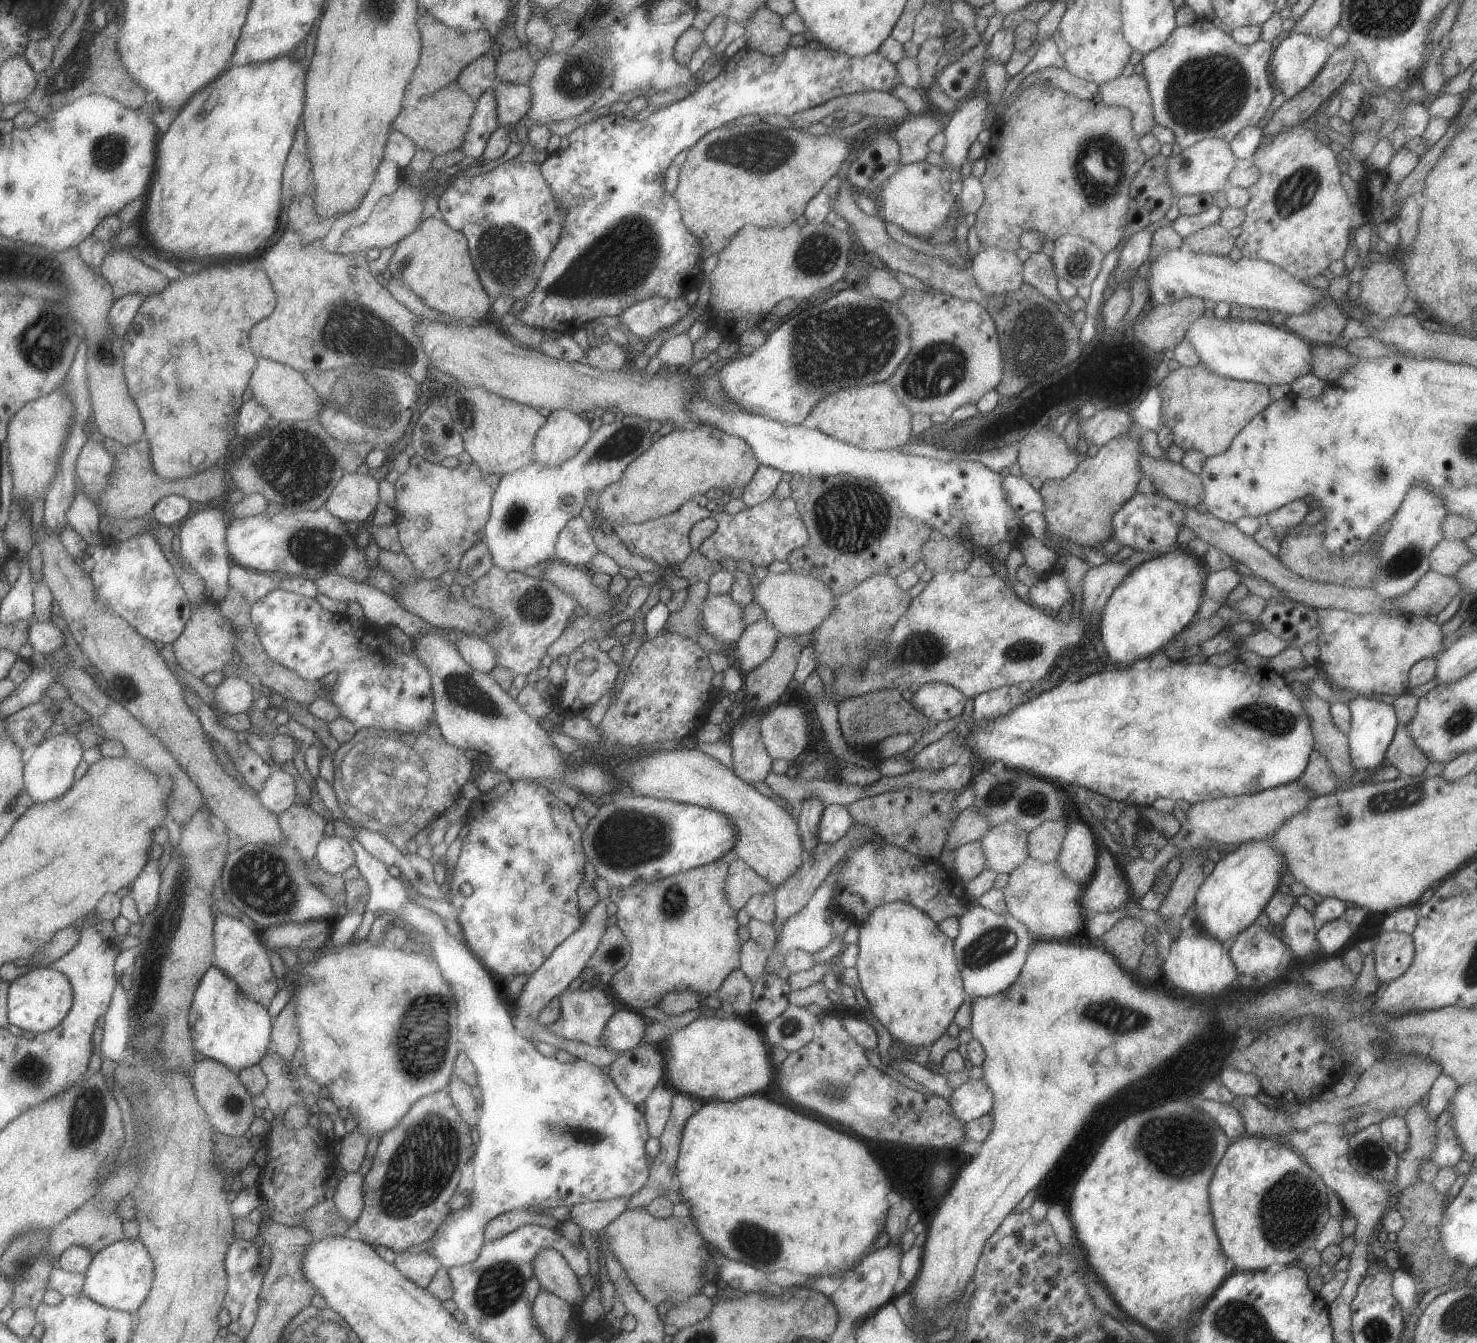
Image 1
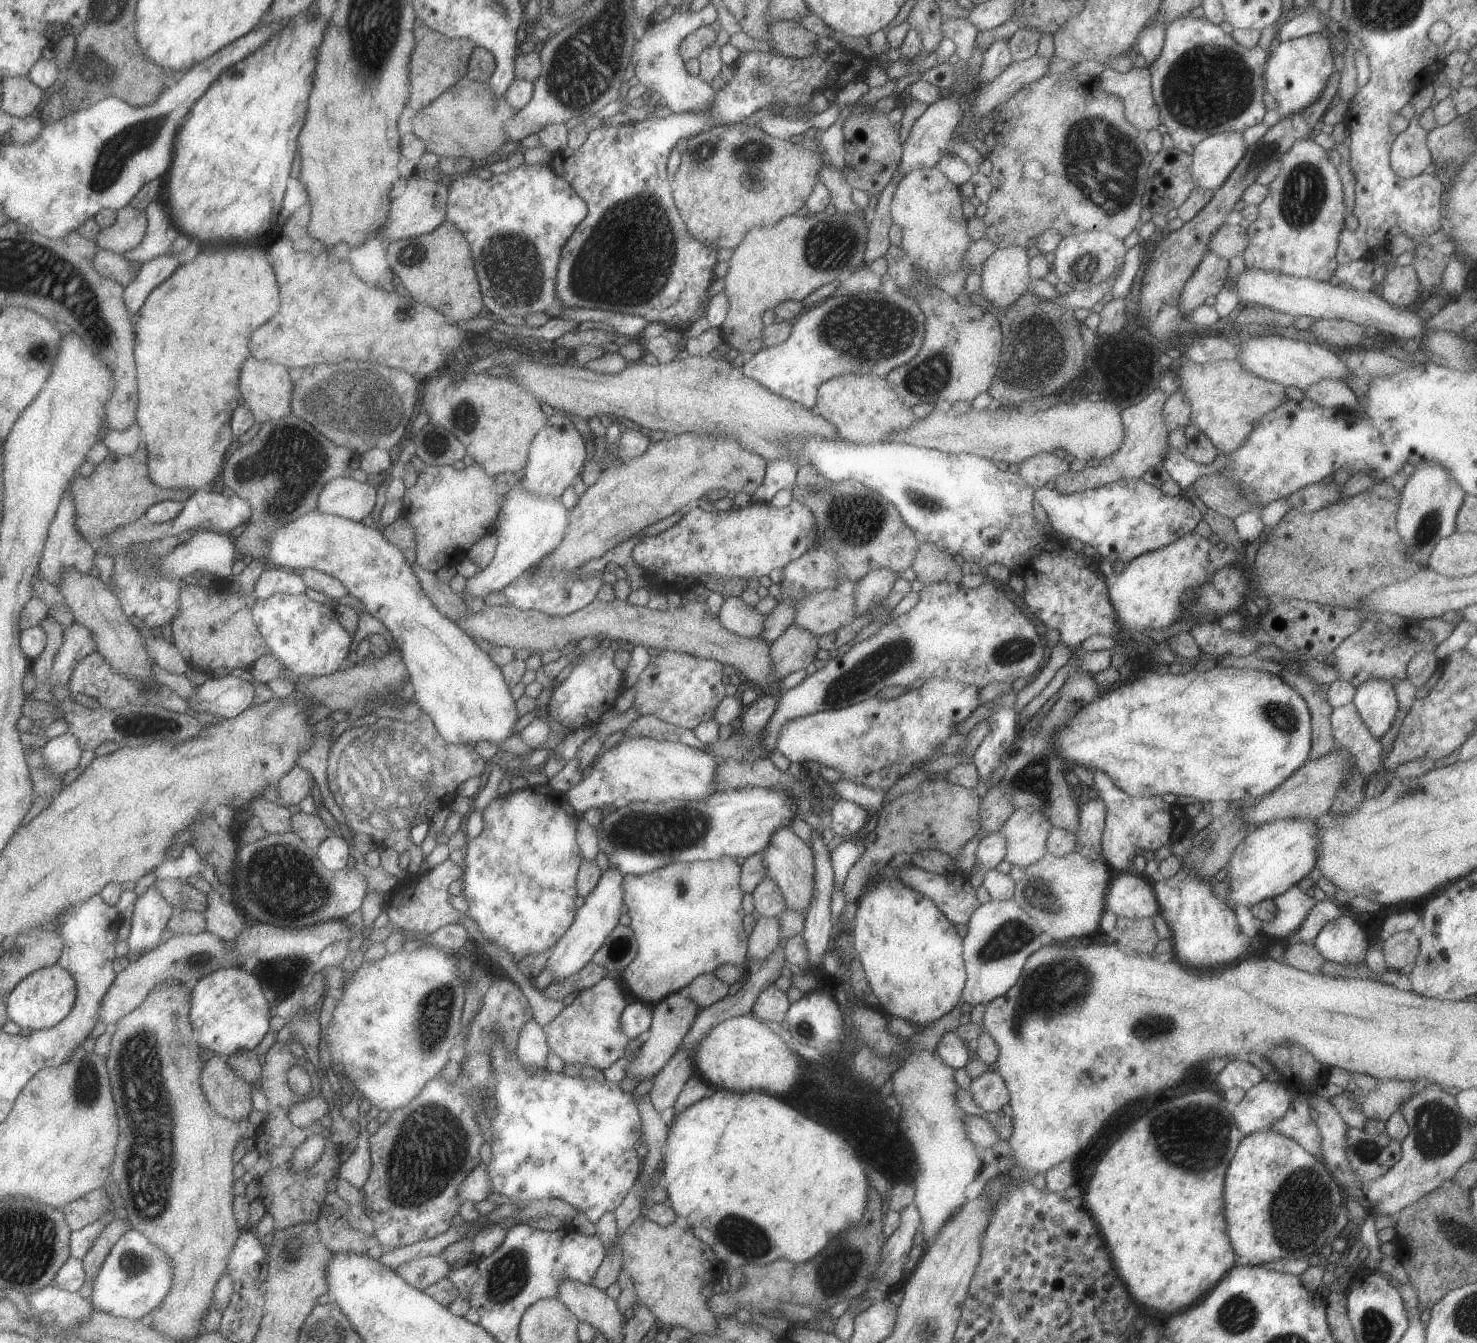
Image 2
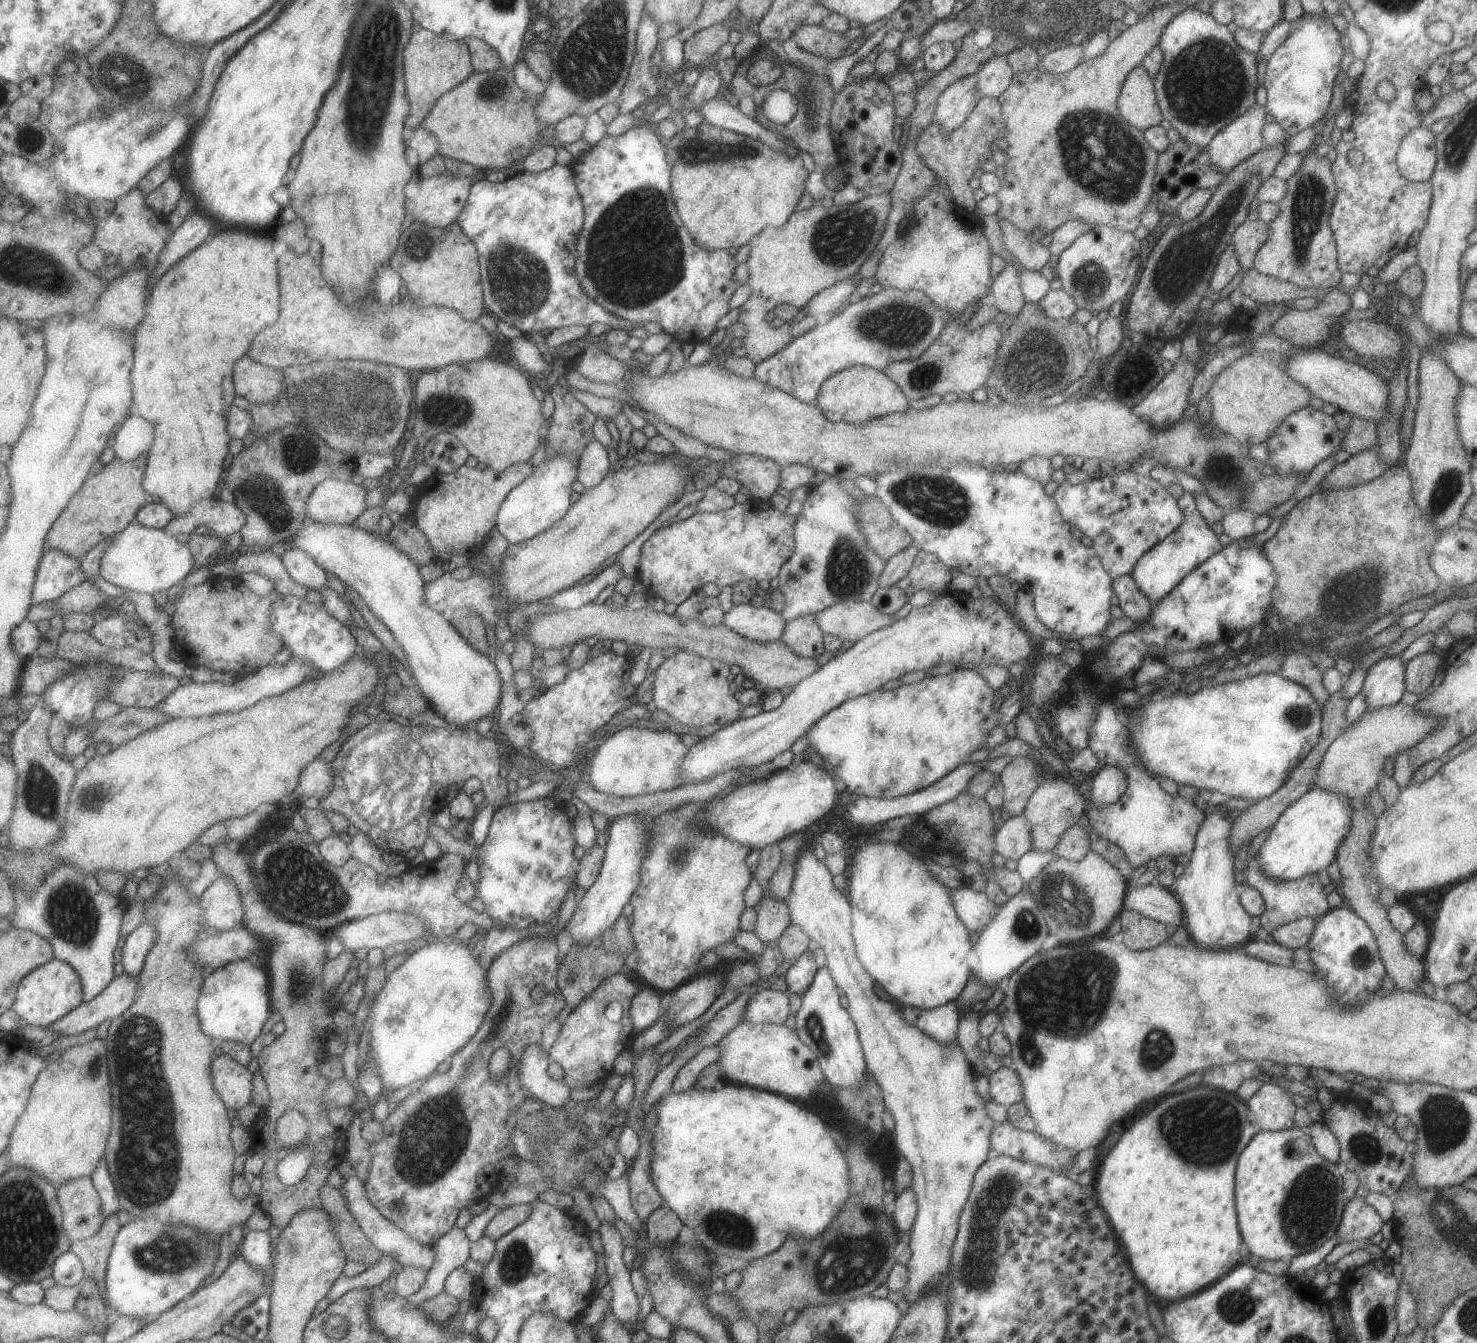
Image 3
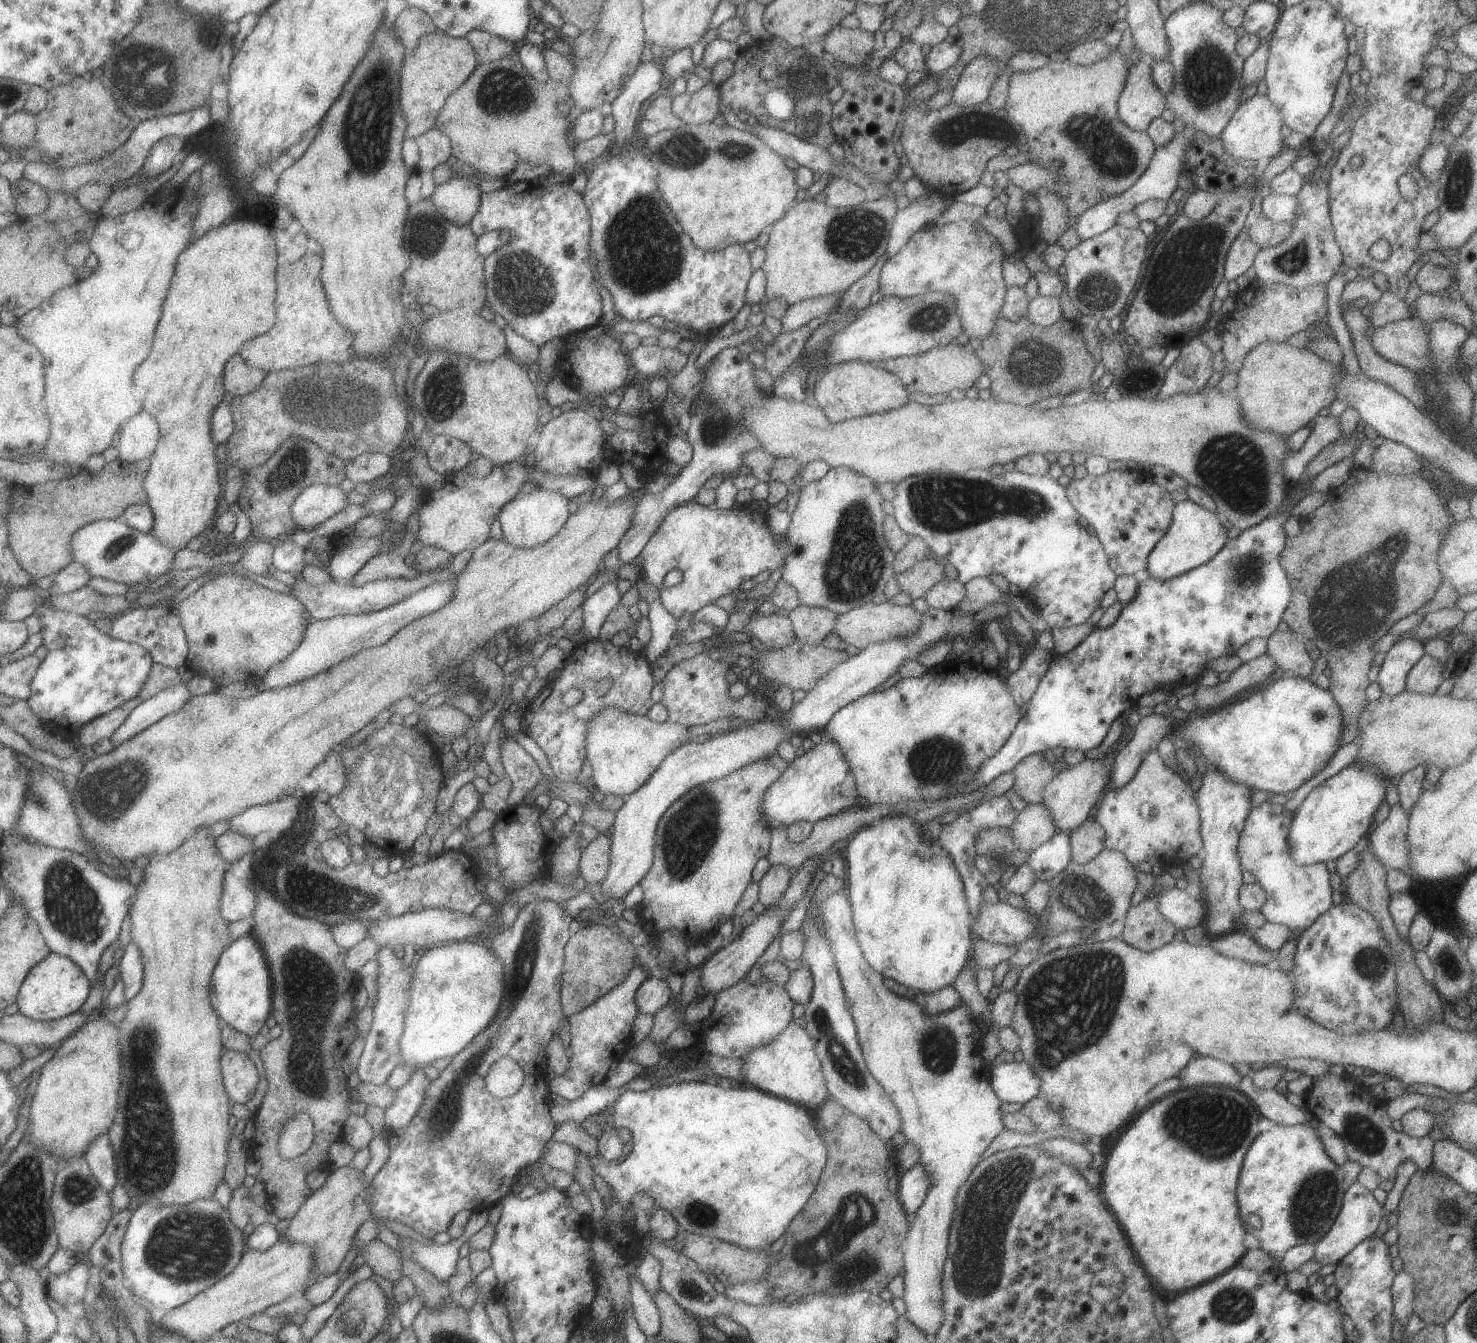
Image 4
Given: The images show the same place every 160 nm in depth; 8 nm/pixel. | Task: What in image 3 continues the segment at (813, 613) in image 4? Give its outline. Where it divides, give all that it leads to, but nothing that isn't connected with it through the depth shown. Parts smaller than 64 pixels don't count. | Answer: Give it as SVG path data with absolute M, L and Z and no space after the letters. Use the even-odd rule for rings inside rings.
M808 614L789 619L780 640L797 656L818 658L824 652L823 635L815 615Z

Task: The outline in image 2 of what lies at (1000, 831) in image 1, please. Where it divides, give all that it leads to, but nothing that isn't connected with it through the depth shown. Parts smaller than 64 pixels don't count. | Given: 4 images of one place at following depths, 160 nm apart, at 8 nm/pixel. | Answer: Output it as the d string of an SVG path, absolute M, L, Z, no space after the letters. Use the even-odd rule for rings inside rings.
M1019 807L1000 828L1006 838L1006 855L1011 866L1025 867L1045 853L1046 840L1053 828L1048 816L1033 807Z

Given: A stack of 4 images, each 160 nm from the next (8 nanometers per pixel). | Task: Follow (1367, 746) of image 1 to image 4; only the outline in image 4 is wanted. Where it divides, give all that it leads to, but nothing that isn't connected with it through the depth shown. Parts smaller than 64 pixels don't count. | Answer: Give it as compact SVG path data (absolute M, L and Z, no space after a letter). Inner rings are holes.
M1403 635L1385 652L1385 658L1379 665L1376 682L1382 695L1395 696L1403 692L1407 672L1425 653L1423 642L1411 636Z

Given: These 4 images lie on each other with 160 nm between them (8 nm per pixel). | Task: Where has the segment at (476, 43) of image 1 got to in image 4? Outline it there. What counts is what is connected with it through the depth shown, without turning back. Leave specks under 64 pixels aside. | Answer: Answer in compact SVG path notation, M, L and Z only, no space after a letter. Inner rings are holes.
M439 30L420 36L411 56L405 58L399 80L399 104L406 122L405 139L414 139L433 128L446 98L467 80L478 63L465 37L452 37Z

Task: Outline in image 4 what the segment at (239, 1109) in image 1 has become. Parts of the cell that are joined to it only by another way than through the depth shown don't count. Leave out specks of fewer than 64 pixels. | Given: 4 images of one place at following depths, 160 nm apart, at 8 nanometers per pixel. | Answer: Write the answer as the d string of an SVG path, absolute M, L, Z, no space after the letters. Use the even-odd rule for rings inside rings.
M229 1050L222 1059L222 1072L227 1096L233 1104L247 1104L255 1094L255 1084L259 1080L253 1060L248 1054Z

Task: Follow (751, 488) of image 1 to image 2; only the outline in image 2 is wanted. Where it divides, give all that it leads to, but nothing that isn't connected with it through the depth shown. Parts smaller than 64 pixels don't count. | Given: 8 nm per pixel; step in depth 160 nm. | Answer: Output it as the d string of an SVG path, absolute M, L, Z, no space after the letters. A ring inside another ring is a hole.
M787 459L766 461L762 483L750 496L750 502L769 503L775 492L783 488L794 488L797 469L798 466Z

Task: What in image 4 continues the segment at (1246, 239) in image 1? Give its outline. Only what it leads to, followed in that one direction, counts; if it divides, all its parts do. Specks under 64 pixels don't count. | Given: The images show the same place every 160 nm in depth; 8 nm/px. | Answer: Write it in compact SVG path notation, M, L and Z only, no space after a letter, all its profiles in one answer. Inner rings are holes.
M1306 178L1301 190L1295 194L1299 210L1291 220L1289 236L1274 246L1260 249L1255 254L1252 267L1257 275L1257 283L1283 284L1292 288L1309 288L1327 283L1342 267L1342 254L1334 240L1330 220L1329 192L1323 180Z

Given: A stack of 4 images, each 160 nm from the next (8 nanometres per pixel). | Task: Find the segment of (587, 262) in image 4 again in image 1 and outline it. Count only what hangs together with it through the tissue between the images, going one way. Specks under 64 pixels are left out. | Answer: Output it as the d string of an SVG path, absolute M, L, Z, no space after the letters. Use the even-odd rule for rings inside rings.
M503 161L499 162L499 165L493 168L493 170L486 173L472 176L470 178L467 176L455 178L455 180L451 181L446 190L439 195L437 212L437 216L442 218L454 231L462 232L465 235L473 268L488 296L491 298L501 296L502 298L507 298L509 302L514 302L521 298L527 300L528 295L534 291L545 261L553 250L553 247L557 244L564 223L564 210L560 207L558 200L553 196L547 181L541 176L540 164L532 162L517 163ZM685 294L679 298L665 299L661 296L649 296L627 306L621 315L617 315L617 320L625 327L626 333L646 342L673 326L693 305L687 304Z

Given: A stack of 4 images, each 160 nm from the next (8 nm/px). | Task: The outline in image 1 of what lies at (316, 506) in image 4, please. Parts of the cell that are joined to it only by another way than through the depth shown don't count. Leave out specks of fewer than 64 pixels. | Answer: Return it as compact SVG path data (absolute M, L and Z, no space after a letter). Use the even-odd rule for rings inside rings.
M344 474L324 502L329 514L343 522L364 521L373 510L378 499L378 483L368 474Z

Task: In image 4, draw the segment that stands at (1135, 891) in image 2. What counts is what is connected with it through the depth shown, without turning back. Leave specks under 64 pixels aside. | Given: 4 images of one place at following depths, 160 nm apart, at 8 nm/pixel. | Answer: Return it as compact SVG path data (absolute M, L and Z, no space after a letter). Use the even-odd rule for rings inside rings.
M1176 887L1160 891L1155 895L1159 914L1171 922L1176 929L1203 927L1207 908L1202 899L1196 900Z

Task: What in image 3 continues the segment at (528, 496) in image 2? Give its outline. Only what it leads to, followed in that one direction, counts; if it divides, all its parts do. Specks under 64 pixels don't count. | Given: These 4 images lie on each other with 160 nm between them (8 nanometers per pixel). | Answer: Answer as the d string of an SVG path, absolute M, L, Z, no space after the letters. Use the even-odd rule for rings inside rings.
M443 573L441 576L424 584L423 602L429 608L435 609L442 615L447 615L448 612L458 608L466 608L469 611L473 611L482 618L489 633L492 633L498 621L498 616L492 604L491 595L492 584L482 576L472 574L467 580L455 580L451 573Z

